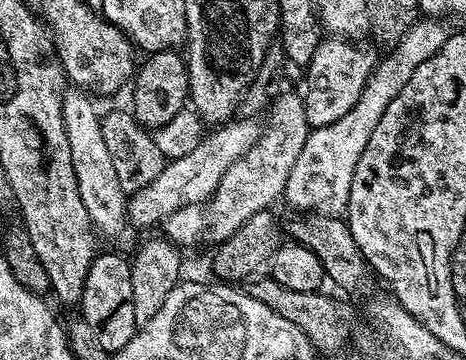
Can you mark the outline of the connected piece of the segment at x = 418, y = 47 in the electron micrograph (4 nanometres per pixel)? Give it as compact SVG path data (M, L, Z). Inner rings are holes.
M438 19L415 21L414 26L398 40L397 45L387 52L390 54L375 64L364 91L360 91L360 99L356 99L356 107L352 107L348 115L336 119L336 123L328 123L328 127L311 129L304 143L304 151L300 151L300 159L296 159L292 175L288 175L284 201L302 209L298 211L309 211L314 215L338 215L345 210L356 163L360 163L360 155L364 147L368 147L368 139L372 131L376 131L380 115L384 115L384 111L388 111L388 103L392 103L392 99L396 99L396 95L404 91L416 67L432 59L432 55L436 55L444 47L448 29L441 23L443 22Z

